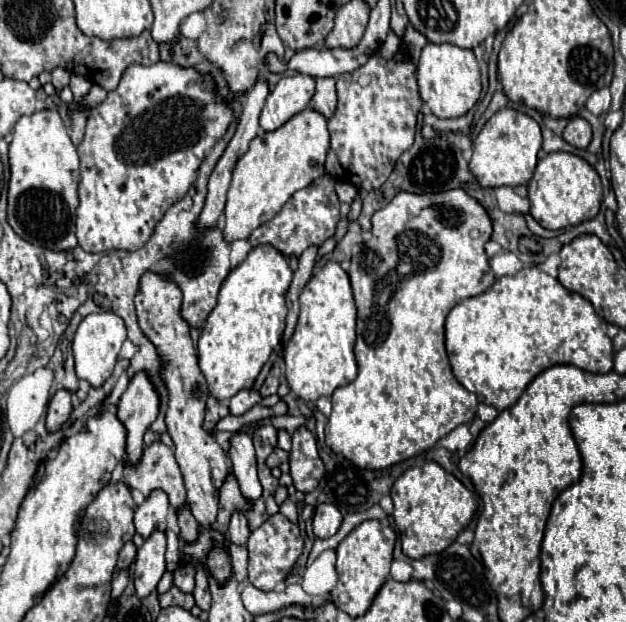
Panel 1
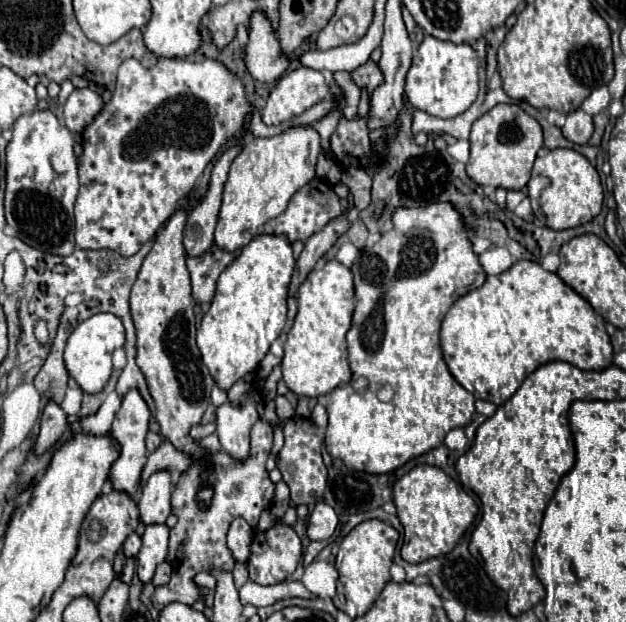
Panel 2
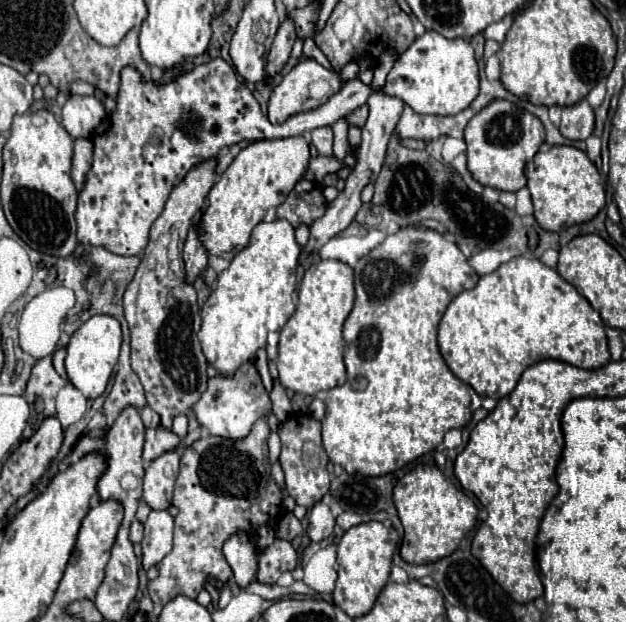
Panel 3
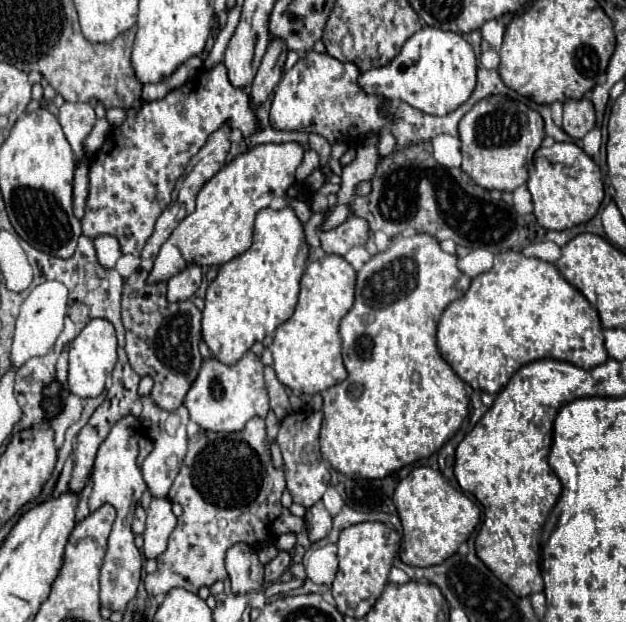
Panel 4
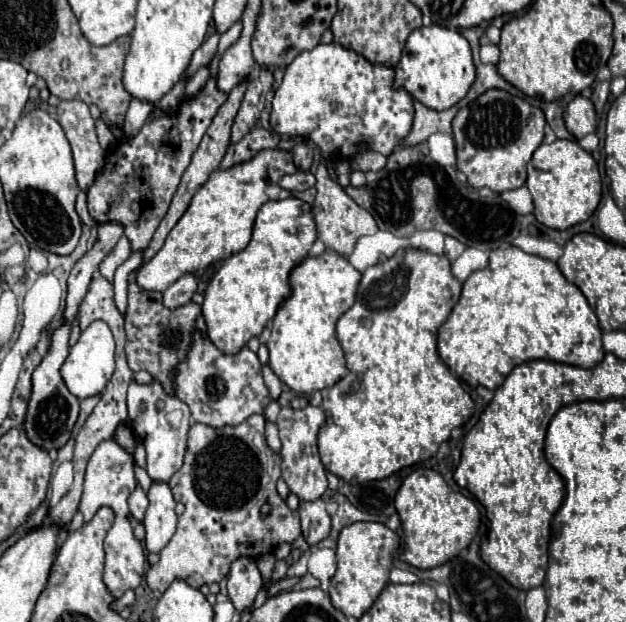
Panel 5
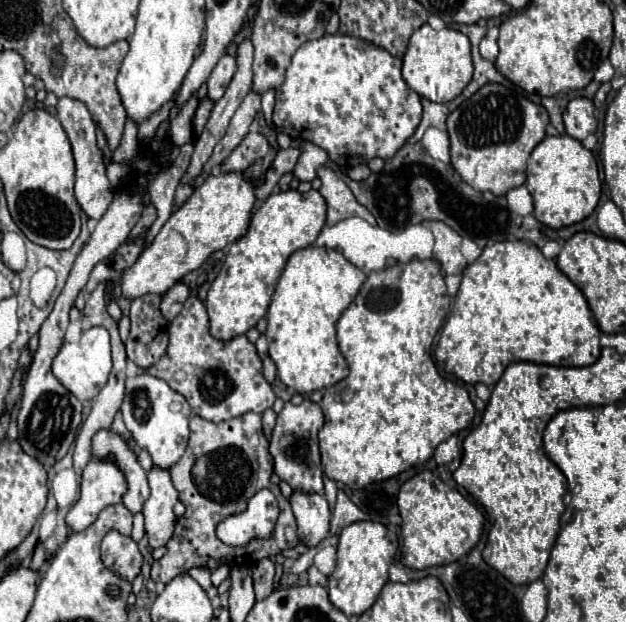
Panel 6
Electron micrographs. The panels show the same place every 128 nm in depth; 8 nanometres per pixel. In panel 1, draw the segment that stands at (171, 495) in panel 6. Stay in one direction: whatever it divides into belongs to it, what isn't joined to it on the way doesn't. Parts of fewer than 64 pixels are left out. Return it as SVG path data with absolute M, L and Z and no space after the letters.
M154 532L148 540L144 540L144 546L138 550L138 556L134 560L134 584L136 594L140 598L146 598L150 592L154 592L158 580L166 572L164 554L166 554L164 532Z

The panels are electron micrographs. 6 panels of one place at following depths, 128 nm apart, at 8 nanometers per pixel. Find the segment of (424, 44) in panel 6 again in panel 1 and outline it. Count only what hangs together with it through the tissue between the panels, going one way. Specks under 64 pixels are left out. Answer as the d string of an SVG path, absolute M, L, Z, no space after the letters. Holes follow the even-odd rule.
M428 42L418 60L418 88L420 98L434 116L438 118L460 118L464 116L480 98L480 68L472 50L458 48L454 44L432 44ZM168 62L152 66L132 64L116 90L90 110L80 154L80 204L76 208L78 246L86 252L136 250L148 242L156 222L164 212L182 198L196 180L198 166L206 152L224 136L232 122L232 110L226 102L214 102L214 84L194 68L180 68Z

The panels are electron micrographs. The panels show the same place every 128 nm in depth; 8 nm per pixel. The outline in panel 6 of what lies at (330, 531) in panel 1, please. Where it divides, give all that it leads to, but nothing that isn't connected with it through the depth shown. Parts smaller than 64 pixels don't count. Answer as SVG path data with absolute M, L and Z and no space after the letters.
M294 492L290 498L294 516L298 520L298 536L306 546L316 546L328 534L330 510L322 494Z

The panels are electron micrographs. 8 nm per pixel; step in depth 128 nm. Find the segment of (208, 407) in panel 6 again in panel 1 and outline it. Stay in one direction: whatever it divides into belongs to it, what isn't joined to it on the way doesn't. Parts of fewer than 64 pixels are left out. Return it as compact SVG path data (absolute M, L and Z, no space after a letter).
M234 434L230 440L230 460L232 460L232 474L238 480L242 496L250 502L256 502L262 496L262 484L258 480L258 466L256 454L250 434Z

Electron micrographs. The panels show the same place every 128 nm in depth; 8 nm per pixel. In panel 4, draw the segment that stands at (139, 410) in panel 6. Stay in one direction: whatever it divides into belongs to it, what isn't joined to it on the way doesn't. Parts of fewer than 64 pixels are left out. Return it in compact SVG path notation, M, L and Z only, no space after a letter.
M148 396L146 398L140 398L142 404L144 404L144 410L140 414L140 418L146 418L144 420L144 426L146 426L146 436L154 442L154 450L146 456L144 464L142 464L142 474L144 474L144 480L148 484L148 490L154 498L166 498L170 488L172 488L172 482L180 470L180 464L186 456L186 424L188 424L188 410L184 406L178 408L176 416L180 418L180 424L178 424L178 430L176 434L168 434L166 432L166 420L170 416L170 412L166 410L160 410Z

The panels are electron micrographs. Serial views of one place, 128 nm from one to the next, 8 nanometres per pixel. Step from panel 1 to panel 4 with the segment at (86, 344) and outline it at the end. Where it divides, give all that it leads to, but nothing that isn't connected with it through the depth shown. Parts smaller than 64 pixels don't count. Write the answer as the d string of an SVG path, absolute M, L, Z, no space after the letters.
M94 318L90 320L84 330L74 338L70 344L70 362L68 362L68 384L70 392L74 392L80 398L96 398L104 392L106 378L114 370L116 364L116 332L112 328L112 322L104 318Z

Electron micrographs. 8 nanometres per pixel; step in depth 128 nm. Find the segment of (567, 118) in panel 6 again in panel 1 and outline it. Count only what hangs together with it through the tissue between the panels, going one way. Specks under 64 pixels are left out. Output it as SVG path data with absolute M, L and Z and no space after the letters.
M576 116L576 118L570 118L568 126L564 128L564 140L576 148L586 148L592 140L592 130L590 130L590 124Z

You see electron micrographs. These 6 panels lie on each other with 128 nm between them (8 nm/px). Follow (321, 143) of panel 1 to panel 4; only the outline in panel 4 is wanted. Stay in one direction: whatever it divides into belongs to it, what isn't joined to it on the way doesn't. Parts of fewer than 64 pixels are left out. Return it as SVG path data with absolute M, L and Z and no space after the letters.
M286 142L286 144L260 144L250 148L248 152L242 152L236 156L230 164L226 164L216 176L212 176L204 188L200 190L196 198L196 210L188 214L172 232L172 236L164 242L160 248L160 254L154 262L154 268L148 276L148 282L160 282L172 278L176 272L180 272L186 264L196 262L198 266L218 266L226 264L232 258L240 256L246 252L252 244L252 228L254 228L254 218L262 208L268 208L270 200L274 196L284 196L286 190L294 184L294 174L296 168L302 164L304 158L304 148L298 142Z

